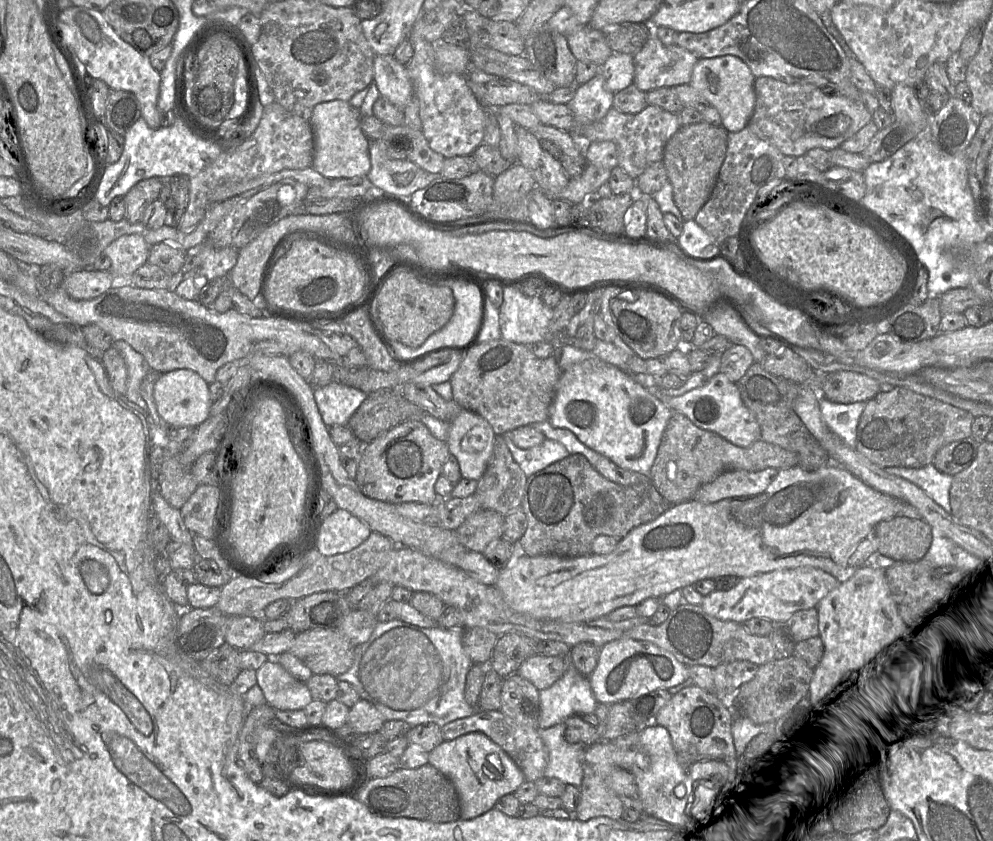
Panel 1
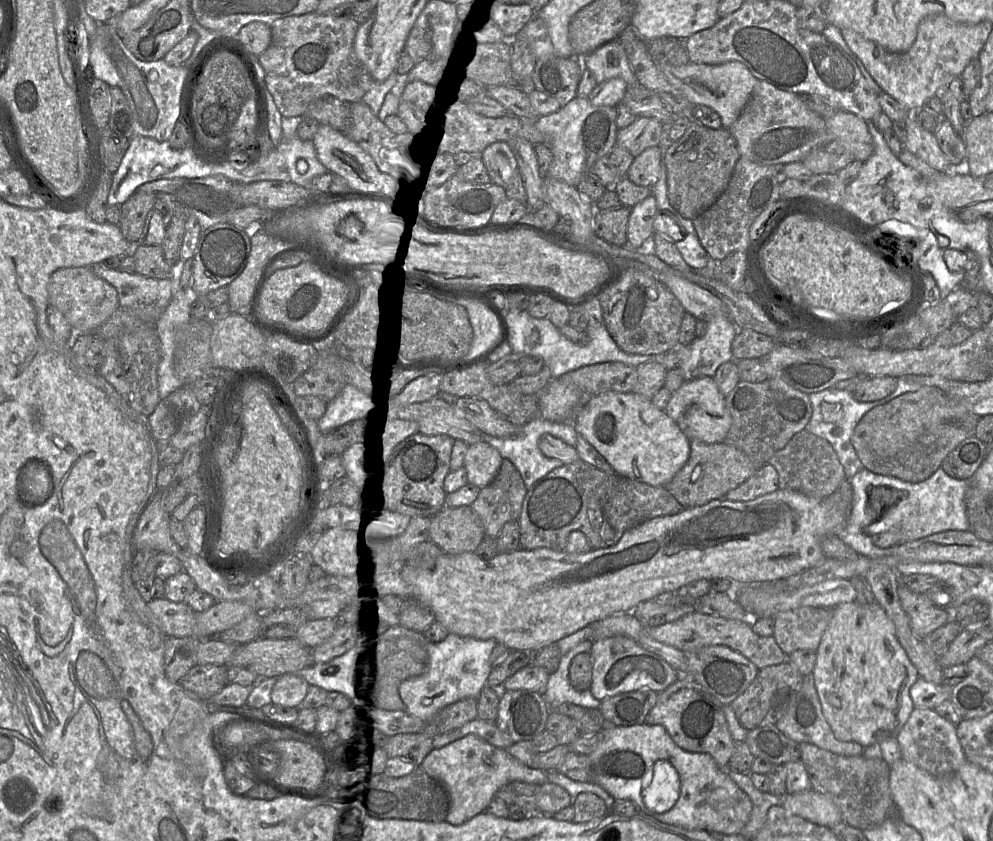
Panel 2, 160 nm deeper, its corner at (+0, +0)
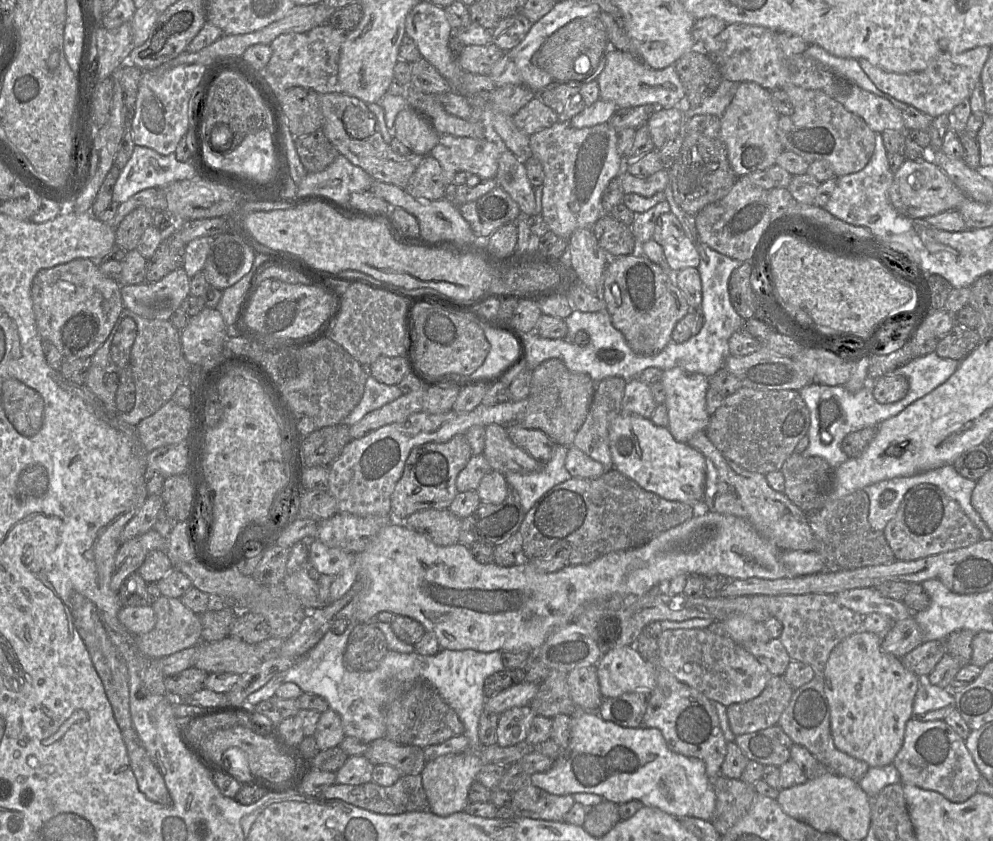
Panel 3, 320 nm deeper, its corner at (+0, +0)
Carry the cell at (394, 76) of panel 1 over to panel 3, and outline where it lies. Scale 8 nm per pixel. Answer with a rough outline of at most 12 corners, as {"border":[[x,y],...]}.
{"border":[[440,136],[430,156],[447,186],[459,172],[495,179],[500,139]]}

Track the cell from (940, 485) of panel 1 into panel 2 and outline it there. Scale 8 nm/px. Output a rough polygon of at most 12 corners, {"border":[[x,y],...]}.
{"border":[[942,466],[911,483],[865,467],[839,538],[871,559],[906,543],[970,530],[969,480]]}

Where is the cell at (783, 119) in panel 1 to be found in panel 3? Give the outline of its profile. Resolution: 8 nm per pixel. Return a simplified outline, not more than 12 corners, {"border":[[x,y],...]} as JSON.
{"border":[[741,82],[721,116],[737,177],[784,150],[771,91]]}

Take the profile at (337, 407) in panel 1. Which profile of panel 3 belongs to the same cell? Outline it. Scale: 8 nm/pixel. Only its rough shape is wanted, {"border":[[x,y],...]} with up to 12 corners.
{"border":[[369,375],[361,401],[340,424],[351,426],[402,395]]}

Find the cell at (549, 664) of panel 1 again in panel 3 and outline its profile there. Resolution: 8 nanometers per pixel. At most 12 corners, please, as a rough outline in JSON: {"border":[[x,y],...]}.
{"border":[[538,684],[512,685],[487,697],[484,710],[500,715],[527,706]]}

